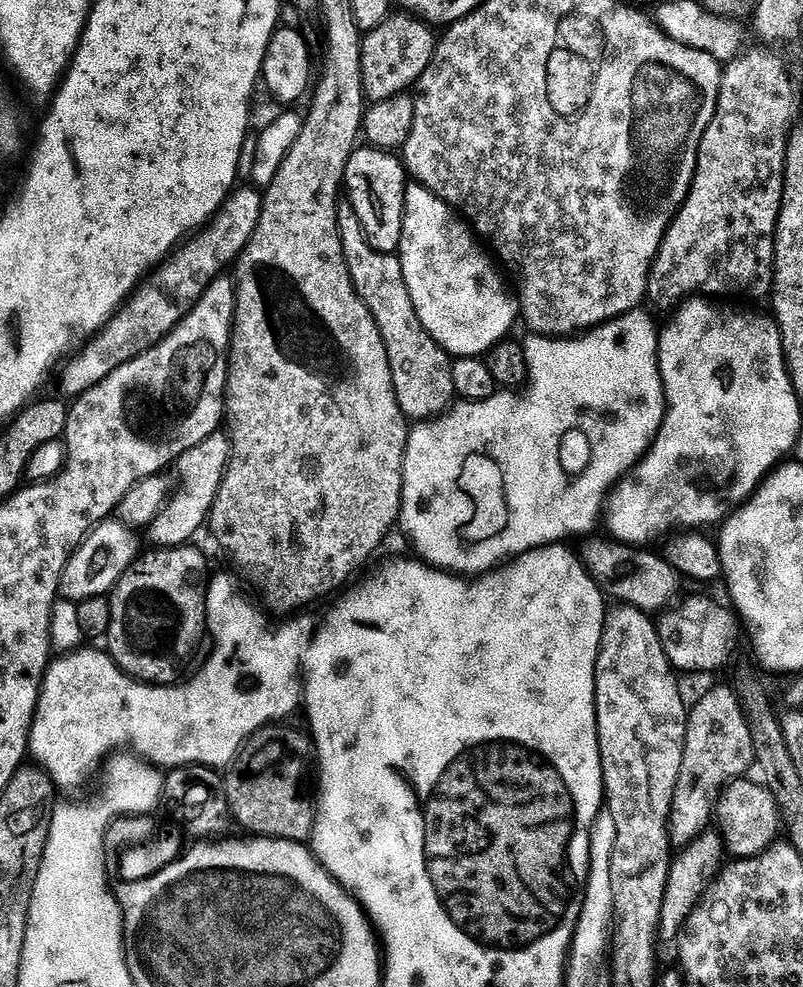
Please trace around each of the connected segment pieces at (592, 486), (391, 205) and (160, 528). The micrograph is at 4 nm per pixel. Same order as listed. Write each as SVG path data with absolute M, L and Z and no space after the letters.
M637 310L628 312L625 316L619 316L617 320L609 320L607 324L602 324L598 328L593 328L583 334L577 335L575 338L553 338L548 334L536 334L531 338L532 352L530 351L530 387L527 389L528 396L520 396L516 390L500 390L490 398L486 398L482 402L464 402L461 408L451 411L449 414L437 418L429 422L420 422L411 429L408 437L408 454L404 459L404 505L400 507L399 527L404 527L406 535L412 539L412 544L421 552L423 559L427 561L431 567L440 569L441 572L451 572L453 574L463 574L468 578L480 578L485 574L491 573L493 570L499 569L501 566L507 565L509 562L515 561L517 558L527 555L528 552L535 552L537 548L546 548L549 544L559 544L568 542L571 536L580 536L583 532L588 532L596 524L596 519L601 519L602 509L605 507L606 501L609 499L610 493L641 460L644 459L644 453L652 447L656 436L660 433L660 427L664 425L666 415L666 395L664 392L664 375L660 372L660 337L661 333L656 332L656 324L652 321L652 316L645 310Z
M357 147L348 163L344 183L347 199L348 196L352 199L352 208L356 211L355 219L364 229L372 247L380 252L399 253L404 242L404 211L410 183L410 173L405 161L392 150Z
M223 431L217 432L208 440L202 441L194 450L190 450L185 456L181 456L178 461L178 468L188 472L192 479L192 493L184 496L180 500L180 505L175 509L169 507L155 521L154 529L158 535L164 539L163 543L168 546L184 546L189 543L188 540L200 527L204 528L209 519L209 513L215 506L216 496L220 488L225 483L226 472L224 476L224 467L228 464L228 455L232 452L232 444L223 436Z

